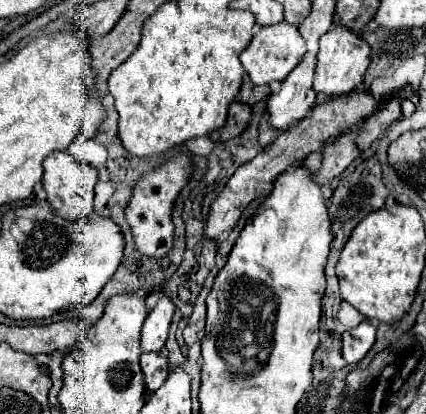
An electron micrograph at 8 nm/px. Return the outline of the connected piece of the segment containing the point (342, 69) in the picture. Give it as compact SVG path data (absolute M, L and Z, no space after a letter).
M333 26L327 34L323 34L319 46L321 46L321 50L319 50L319 64L317 64L317 72L315 72L315 80L313 80L313 90L317 94L325 94L329 98L353 92L355 86L363 82L363 74L369 66L367 42L343 26Z

